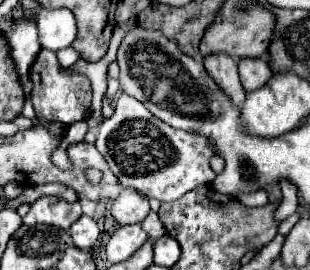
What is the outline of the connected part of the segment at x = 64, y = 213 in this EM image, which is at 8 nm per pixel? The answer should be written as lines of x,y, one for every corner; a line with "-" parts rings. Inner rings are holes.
45,196
45,198
39,198
31,204
31,210
23,218
23,224
25,226
45,224
45,226
55,226
55,228
67,230
79,216
81,216
81,204
79,202
69,204
65,200

